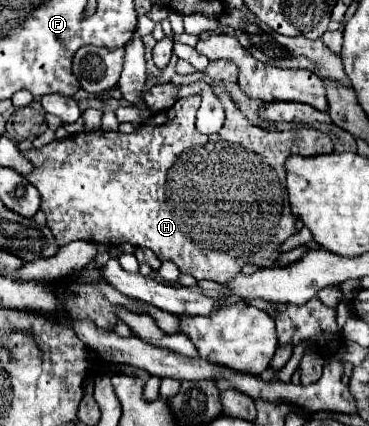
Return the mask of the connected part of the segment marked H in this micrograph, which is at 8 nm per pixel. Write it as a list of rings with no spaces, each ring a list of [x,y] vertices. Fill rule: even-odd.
[[[221,91],[219,97],[223,99],[227,119],[215,135],[203,135],[195,129],[195,111],[199,109],[201,97],[189,95],[179,99],[171,109],[153,113],[151,119],[129,135],[103,129],[81,131],[61,141],[55,139],[41,149],[23,151],[35,165],[35,173],[25,175],[25,179],[41,193],[47,227],[59,245],[77,239],[107,245],[127,241],[133,247],[143,245],[151,249],[159,261],[173,261],[181,273],[217,283],[225,283],[245,265],[277,267],[283,255],[279,247],[297,233],[297,217],[291,211],[285,183],[285,161],[291,155],[315,157],[333,153],[333,143],[329,135],[311,127],[289,131],[257,127],[235,109],[229,93]],[[59,153],[67,153],[61,163]]]

